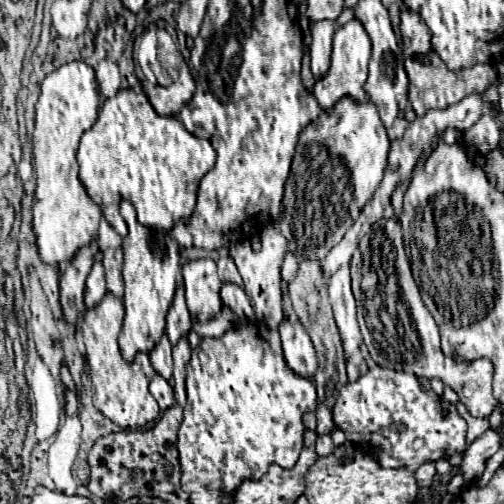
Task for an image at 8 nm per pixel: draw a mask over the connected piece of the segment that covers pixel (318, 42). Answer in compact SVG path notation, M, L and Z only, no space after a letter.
M322 19L322 21L312 23L310 29L312 29L312 43L310 43L312 73L314 73L314 77L320 77L320 73L326 73L328 65L330 65L334 21L332 19Z

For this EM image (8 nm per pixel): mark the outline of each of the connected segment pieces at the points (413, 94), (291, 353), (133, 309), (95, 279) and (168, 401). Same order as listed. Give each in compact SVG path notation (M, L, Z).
M430 51L426 55L426 63L420 57L408 57L404 61L404 67L406 67L408 79L410 79L408 101L412 103L418 117L420 117L420 113L426 113L428 109L446 109L448 105L454 105L456 101L462 101L466 95L482 93L498 77L498 71L496 71L494 65L474 65L472 69L452 73L452 71L446 69L444 61L436 55L436 51Z
M284 319L280 323L280 337L282 337L282 351L286 365L300 377L312 379L316 373L318 361L316 361L316 351L314 345L300 321L290 321Z
M124 199L120 203L120 213L128 225L128 235L122 239L122 249L124 249L122 277L126 283L122 301L126 307L126 317L118 343L124 361L132 363L136 353L140 351L150 353L154 345L162 339L164 317L168 313L168 305L172 305L172 293L176 291L178 281L183 281L183 277L178 245L174 243L174 239L166 231L160 231L160 251L158 251L158 231L138 223L136 209L130 201Z
M102 251L94 255L94 265L92 271L86 279L86 293L84 293L84 303L86 307L96 305L102 297L106 295L106 283L104 283L104 265L102 265Z
M160 375L152 377L152 381L150 381L150 393L158 401L158 405L160 405L162 411L166 411L168 407L172 407L176 403L174 401L174 391L172 391L170 383L164 377L160 377Z

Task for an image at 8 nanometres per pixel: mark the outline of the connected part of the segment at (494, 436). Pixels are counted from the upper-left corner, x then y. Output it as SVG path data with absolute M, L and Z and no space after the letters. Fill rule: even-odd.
M488 429L486 433L482 433L464 453L464 461L462 461L462 471L467 482L478 481L484 473L486 461L500 449L500 439L498 433Z

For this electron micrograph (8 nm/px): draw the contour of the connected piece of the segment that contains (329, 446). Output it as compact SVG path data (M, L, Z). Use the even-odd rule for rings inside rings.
M318 435L318 441L316 441L316 453L320 457L326 457L334 451L334 443L330 439L330 435Z

